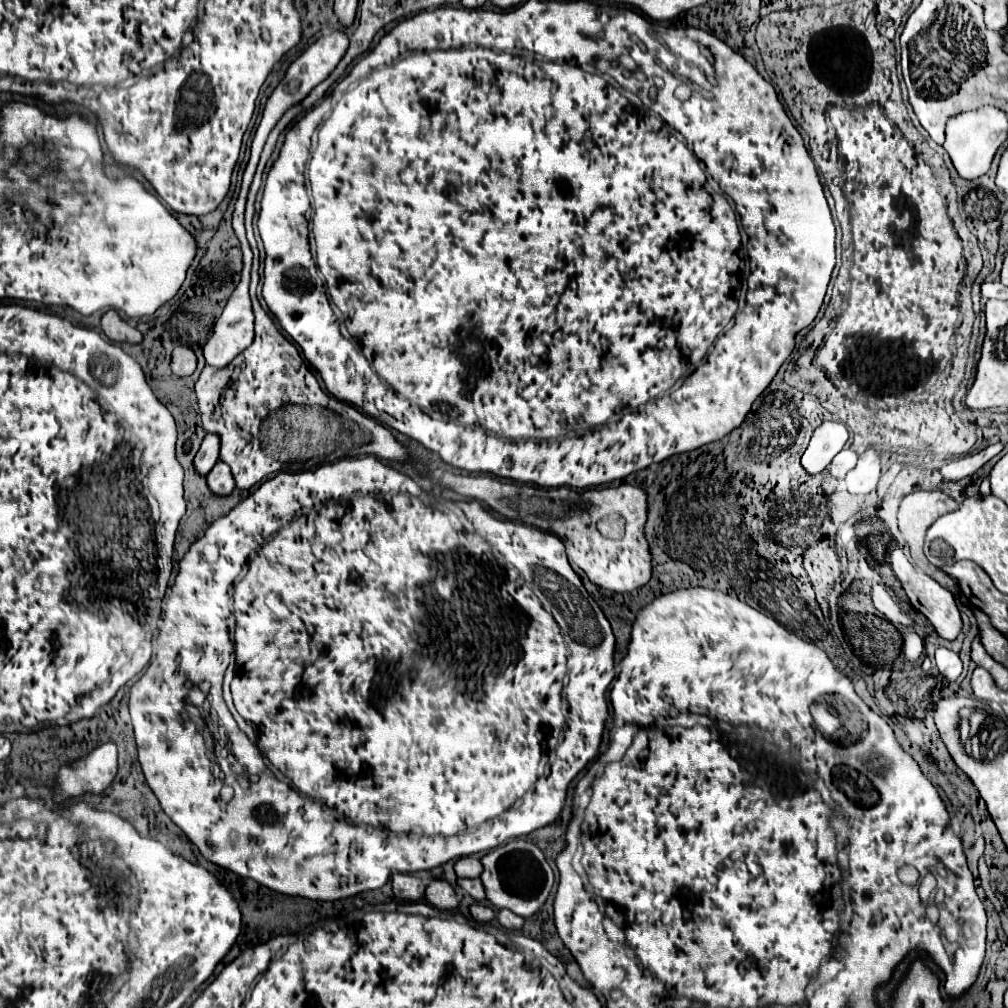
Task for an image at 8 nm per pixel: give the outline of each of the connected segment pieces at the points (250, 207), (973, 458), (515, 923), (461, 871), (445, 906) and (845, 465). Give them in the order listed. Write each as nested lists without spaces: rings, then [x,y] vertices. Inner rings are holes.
[[[249,190],[249,198],[247,198],[247,212],[245,212],[245,228],[247,228],[247,238],[249,238],[249,244],[251,244],[251,250],[253,250],[253,252],[257,250],[257,242],[255,242],[253,231],[255,196],[257,196],[257,190]]]
[[[991,444],[985,450],[979,450],[975,454],[967,454],[967,456],[959,456],[959,458],[951,458],[941,466],[941,474],[945,480],[961,480],[967,478],[971,474],[975,474],[985,462],[989,462],[993,456],[997,456],[1003,450],[1003,444]]]
[[[499,910],[499,922],[501,922],[501,926],[505,926],[507,930],[519,930],[519,928],[523,928],[523,924],[525,924],[525,920],[523,920],[521,916],[515,916],[515,914],[509,912],[509,910]]]
[[[467,856],[467,858],[459,858],[455,862],[455,872],[459,878],[479,878],[483,872],[481,860],[475,856]]]
[[[431,880],[425,890],[425,900],[439,910],[455,910],[459,906],[459,896],[447,880]]]
[[[841,450],[841,454],[837,454],[837,458],[833,460],[829,472],[835,478],[843,478],[855,464],[857,464],[857,452],[855,450]]]

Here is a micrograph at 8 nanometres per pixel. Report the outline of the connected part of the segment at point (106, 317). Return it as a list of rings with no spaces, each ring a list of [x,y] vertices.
[[[105,312],[101,316],[101,328],[105,332],[105,336],[113,342],[131,342],[131,344],[139,344],[141,342],[141,332],[137,328],[133,328],[131,324],[127,324],[117,312]]]

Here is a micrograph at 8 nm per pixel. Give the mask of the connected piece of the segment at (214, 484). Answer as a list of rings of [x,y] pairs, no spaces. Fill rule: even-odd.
[[[219,460],[211,472],[207,474],[207,484],[209,488],[219,494],[219,496],[225,496],[225,494],[231,494],[231,490],[235,488],[235,480],[231,476],[231,468],[227,468],[227,464],[223,464],[223,460]]]

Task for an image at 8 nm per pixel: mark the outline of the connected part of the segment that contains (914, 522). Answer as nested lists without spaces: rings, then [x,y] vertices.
[[[933,490],[933,492],[913,492],[913,494],[905,496],[903,502],[901,502],[901,506],[899,506],[899,530],[903,532],[903,536],[905,536],[905,540],[907,540],[909,548],[911,548],[911,556],[913,556],[915,564],[917,564],[925,574],[929,574],[933,580],[937,580],[941,586],[953,590],[955,596],[959,596],[955,582],[953,582],[947,574],[943,574],[939,568],[935,568],[935,566],[925,558],[925,554],[923,554],[923,540],[925,540],[927,528],[929,528],[939,516],[943,516],[943,514],[947,514],[947,512],[951,512],[951,510],[957,510],[957,508],[959,508],[959,504],[957,504],[951,496],[947,496],[945,492],[941,492],[941,490]]]

